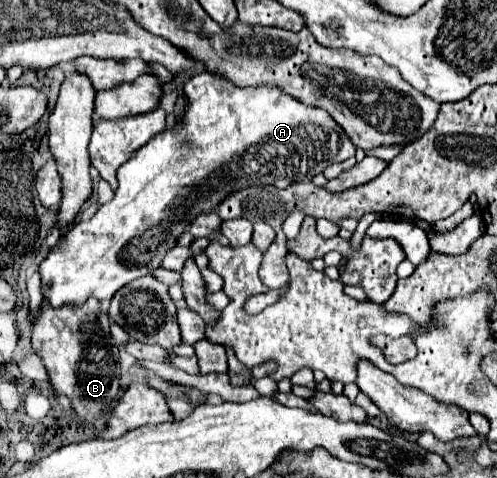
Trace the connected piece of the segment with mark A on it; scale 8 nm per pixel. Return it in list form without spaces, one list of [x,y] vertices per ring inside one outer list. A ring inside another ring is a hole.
[[[199,73],[183,85],[183,95],[187,99],[187,107],[177,117],[175,127],[155,135],[123,167],[119,167],[119,187],[115,189],[115,197],[99,205],[91,221],[75,223],[41,263],[41,291],[53,307],[67,303],[81,305],[87,297],[109,301],[123,285],[153,273],[161,267],[167,251],[177,245],[181,227],[195,221],[197,215],[217,211],[219,203],[227,199],[227,195],[255,183],[267,183],[283,189],[291,183],[301,183],[301,179],[289,177],[291,173],[305,173],[305,177],[311,179],[313,175],[323,173],[331,163],[339,163],[355,155],[355,145],[327,111],[307,107],[279,89],[243,89],[221,75]]]

